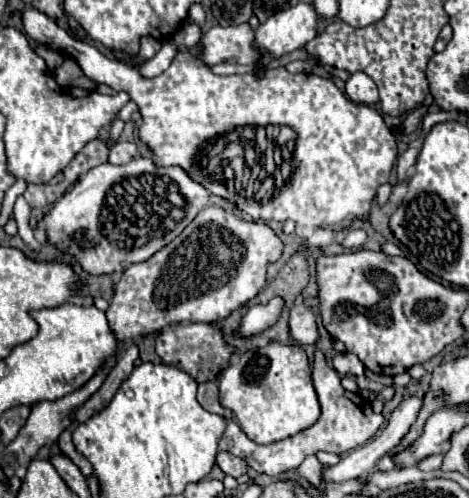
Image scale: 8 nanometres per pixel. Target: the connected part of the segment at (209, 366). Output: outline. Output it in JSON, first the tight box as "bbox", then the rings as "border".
{"bbox":[156,323,232,383],"border":[[[180,323],[180,325],[168,327],[158,337],[156,353],[164,361],[190,373],[198,383],[204,383],[204,381],[210,381],[212,377],[218,377],[222,373],[222,369],[228,367],[232,349],[224,343],[222,333],[216,329],[216,325],[212,325],[212,323]]]}

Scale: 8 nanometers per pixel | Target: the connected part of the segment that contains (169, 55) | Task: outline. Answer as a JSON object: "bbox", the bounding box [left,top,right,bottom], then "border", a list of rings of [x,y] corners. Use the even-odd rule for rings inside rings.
{"bbox":[139,40,177,78],"border":[[[172,40],[164,41],[160,51],[139,68],[140,74],[146,78],[162,74],[172,63],[176,53],[177,49],[174,42]]]}

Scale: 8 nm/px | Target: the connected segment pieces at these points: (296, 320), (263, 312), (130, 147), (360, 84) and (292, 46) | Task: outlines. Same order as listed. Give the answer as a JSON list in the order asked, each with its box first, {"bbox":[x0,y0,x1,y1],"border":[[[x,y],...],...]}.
[{"bbox":[290,305,320,345],"border":[[[294,305],[290,309],[290,333],[300,345],[316,345],[320,339],[316,313],[308,305]]]},{"bbox":[236,297,284,337],"border":[[[272,297],[268,303],[258,303],[248,309],[248,313],[242,317],[242,325],[236,331],[236,337],[250,337],[266,331],[268,327],[276,325],[280,319],[280,313],[284,309],[282,297]]]},{"bbox":[108,141,136,165],"border":[[[118,141],[116,145],[110,147],[110,157],[108,157],[108,161],[110,161],[112,165],[124,165],[124,163],[132,161],[134,155],[136,155],[136,145],[134,145],[134,143],[120,143],[120,141]]]},{"bbox":[346,73,378,105],"border":[[[352,73],[346,81],[346,95],[354,103],[374,105],[378,103],[378,89],[376,83],[366,73]]]},{"bbox":[254,3,320,63],"border":[[[296,3],[290,9],[274,13],[266,23],[256,31],[254,47],[258,47],[264,57],[260,63],[268,63],[274,57],[282,57],[290,51],[304,47],[316,37],[320,15],[312,3]]]}]

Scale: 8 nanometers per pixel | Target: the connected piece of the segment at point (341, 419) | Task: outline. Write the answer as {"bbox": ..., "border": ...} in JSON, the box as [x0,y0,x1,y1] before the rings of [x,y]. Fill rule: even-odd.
{"bbox":[220,351,384,475],"border":[[[316,351],[312,379],[314,379],[314,387],[316,387],[316,393],[318,393],[318,399],[322,405],[322,415],[312,427],[308,427],[292,437],[286,437],[282,441],[276,441],[276,443],[258,445],[246,437],[246,433],[240,429],[240,425],[236,421],[230,421],[220,439],[220,449],[228,451],[236,457],[242,457],[252,469],[256,469],[260,473],[280,475],[284,471],[294,471],[308,455],[314,455],[318,451],[330,451],[330,453],[340,455],[340,453],[346,453],[346,451],[352,451],[352,449],[364,445],[368,439],[372,439],[376,435],[376,431],[384,423],[384,415],[376,415],[372,411],[370,403],[366,399],[362,399],[358,393],[348,393],[342,387],[338,373],[326,365],[324,355],[320,351]]]}

